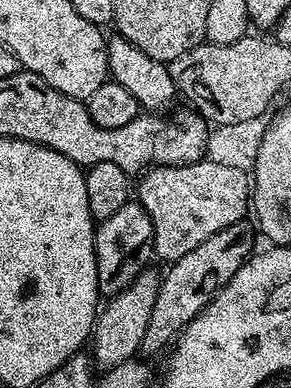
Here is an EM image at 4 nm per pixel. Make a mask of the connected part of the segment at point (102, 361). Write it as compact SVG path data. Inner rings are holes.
M144 271L141 275L137 275L137 279L133 279L133 283L125 287L125 291L110 298L100 308L93 330L93 345L95 341L93 361L98 368L100 365L100 370L111 370L138 354L159 291L160 274L151 272Z

